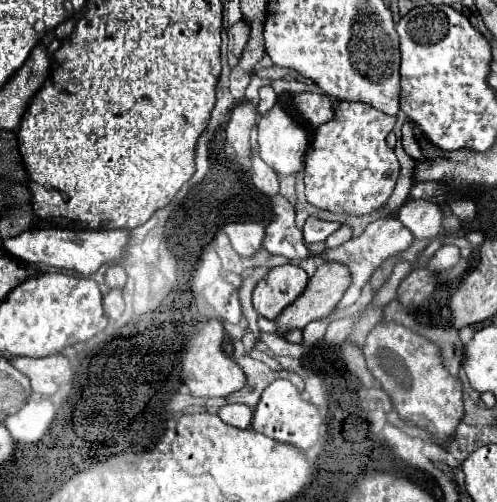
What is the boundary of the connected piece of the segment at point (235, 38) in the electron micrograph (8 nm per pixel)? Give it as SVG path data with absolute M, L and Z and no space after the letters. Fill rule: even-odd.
M244 18L230 26L230 30L228 30L228 38L230 38L230 44L228 44L228 62L230 62L230 66L238 64L240 56L244 52L244 46L248 42L248 34L250 34L250 22L246 22Z

